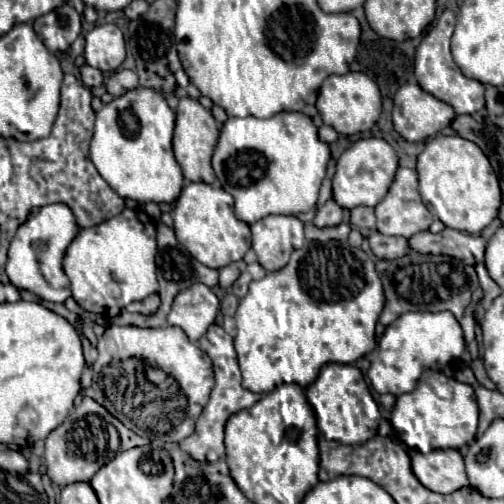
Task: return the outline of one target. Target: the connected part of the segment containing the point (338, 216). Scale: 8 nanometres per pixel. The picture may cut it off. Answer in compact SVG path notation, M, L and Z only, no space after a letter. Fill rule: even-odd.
M330 198L314 216L316 226L336 226L344 220L344 210L334 202L334 198Z

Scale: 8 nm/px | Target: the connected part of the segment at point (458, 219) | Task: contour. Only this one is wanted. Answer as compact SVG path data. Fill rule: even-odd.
M438 134L426 142L418 156L418 190L426 208L448 228L476 234L486 228L500 208L500 186L486 154L470 140L452 134Z

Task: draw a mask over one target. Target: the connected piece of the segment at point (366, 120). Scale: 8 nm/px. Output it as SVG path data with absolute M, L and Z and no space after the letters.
M348 72L342 76L332 74L320 86L316 110L324 120L324 124L332 126L338 134L350 136L350 134L366 132L376 124L376 120L382 114L382 96L376 82L372 82L372 78L368 78L362 72Z

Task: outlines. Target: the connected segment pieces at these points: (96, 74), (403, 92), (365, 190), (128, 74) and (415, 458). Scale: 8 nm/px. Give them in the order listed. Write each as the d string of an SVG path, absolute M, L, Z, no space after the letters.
M84 64L84 66L80 68L80 78L82 78L82 82L84 82L88 88L102 84L102 72L100 72L98 68L88 66L88 64Z
M404 84L394 96L394 130L412 144L448 128L454 118L456 112L450 104L424 92L418 84Z
M382 138L358 140L350 148L346 148L336 162L336 176L332 180L334 198L346 210L356 206L376 206L376 202L380 202L380 198L384 198L384 194L388 192L396 170L398 156L396 150L386 140Z
M116 70L110 76L110 80L106 82L106 92L112 94L114 98L118 98L120 94L136 88L136 84L138 84L136 72L132 72L132 70Z
M454 448L432 450L430 454L412 454L412 470L416 478L432 492L450 494L468 486L462 454Z

